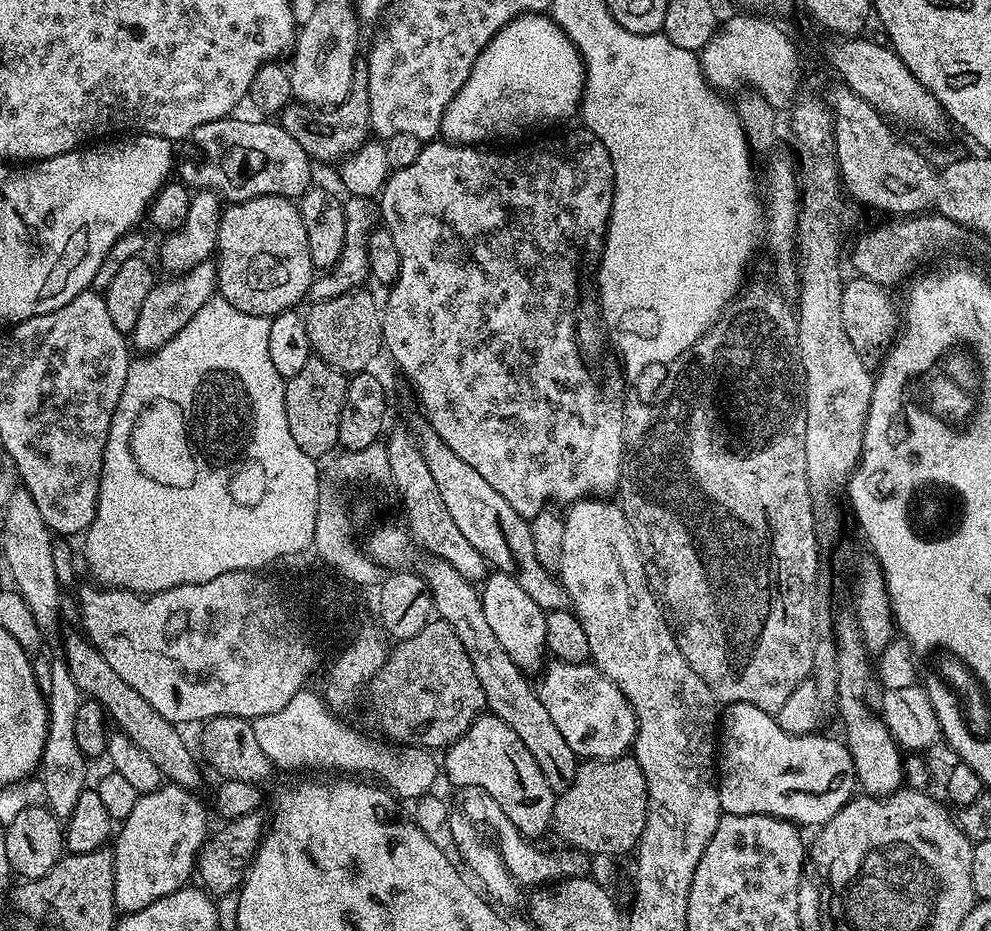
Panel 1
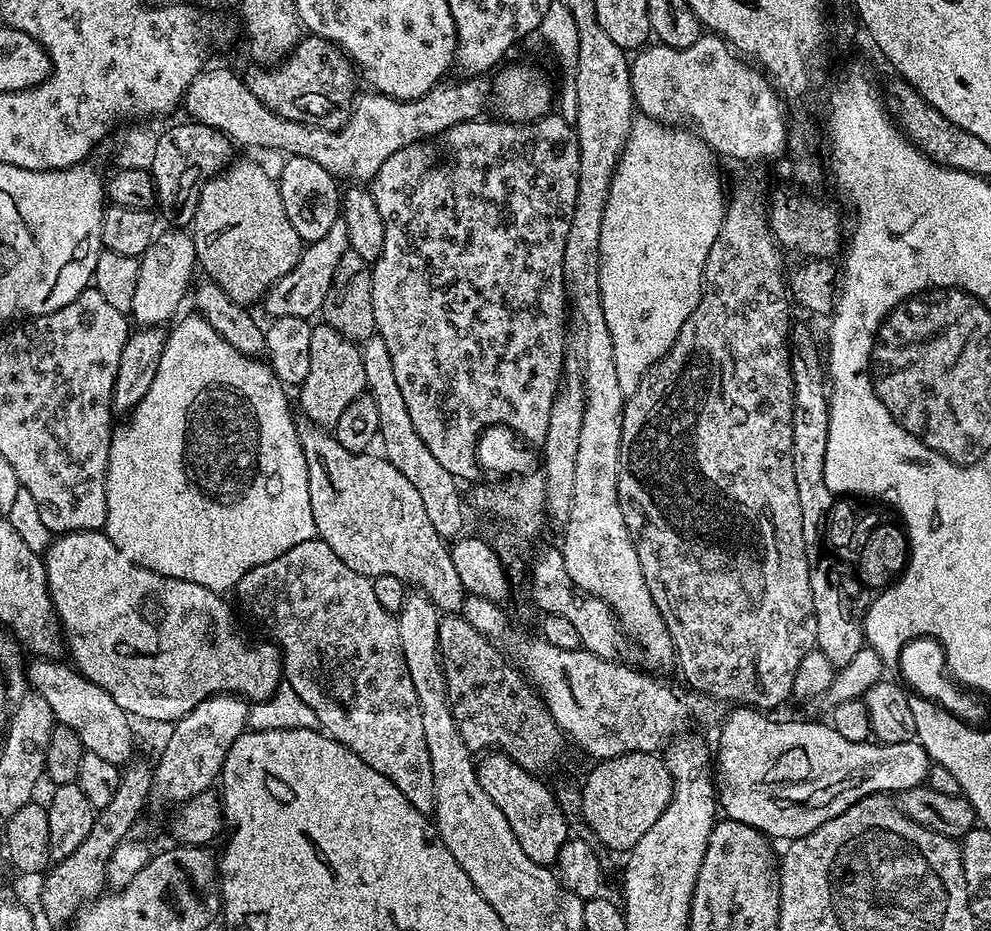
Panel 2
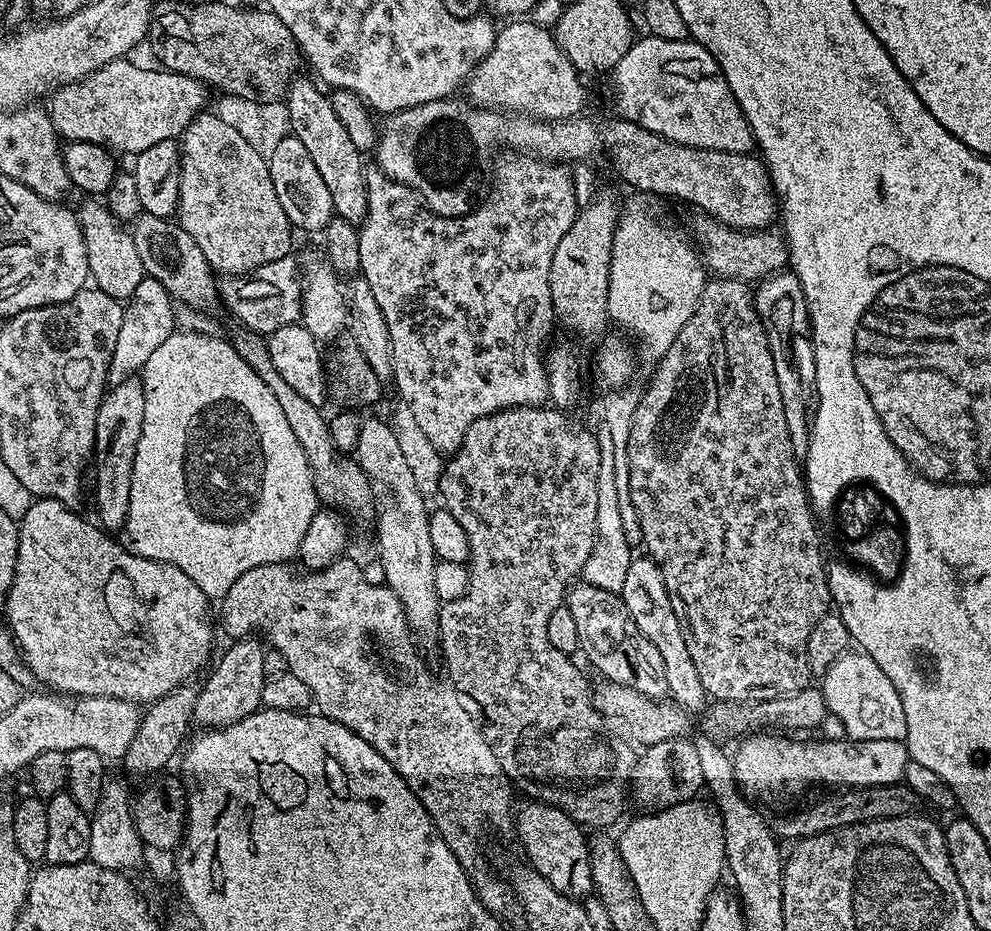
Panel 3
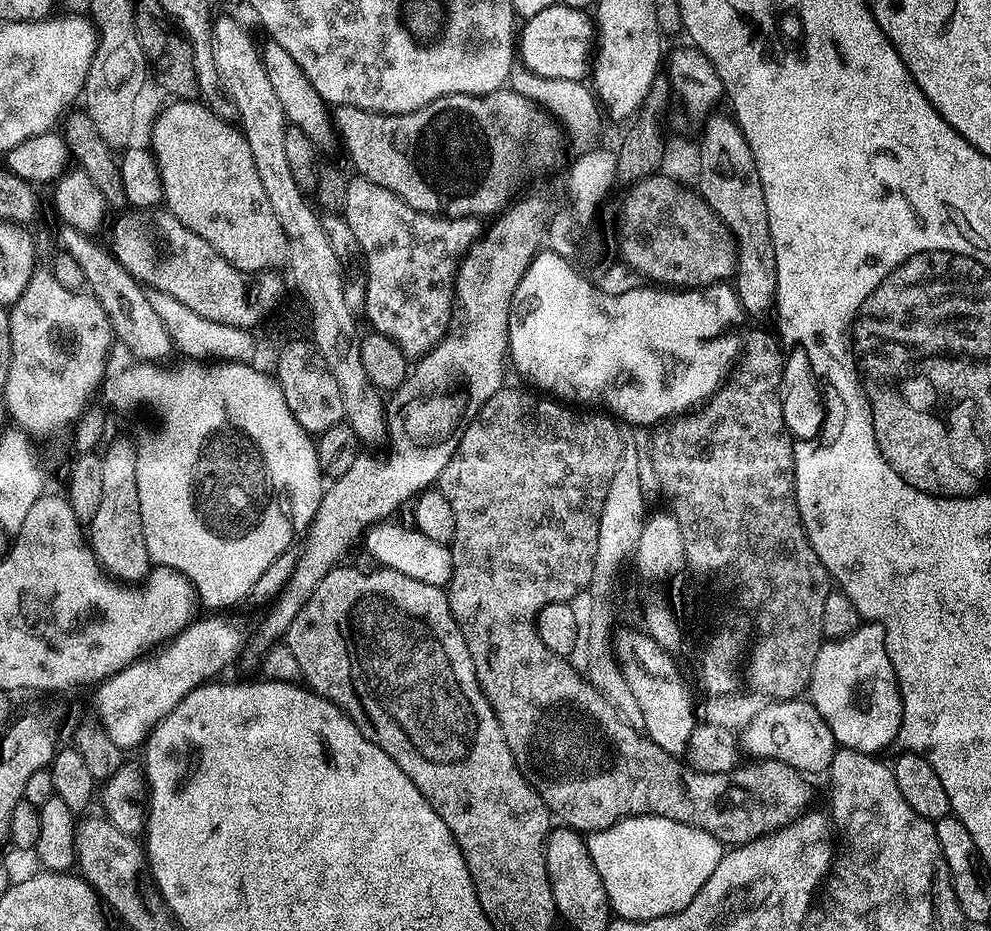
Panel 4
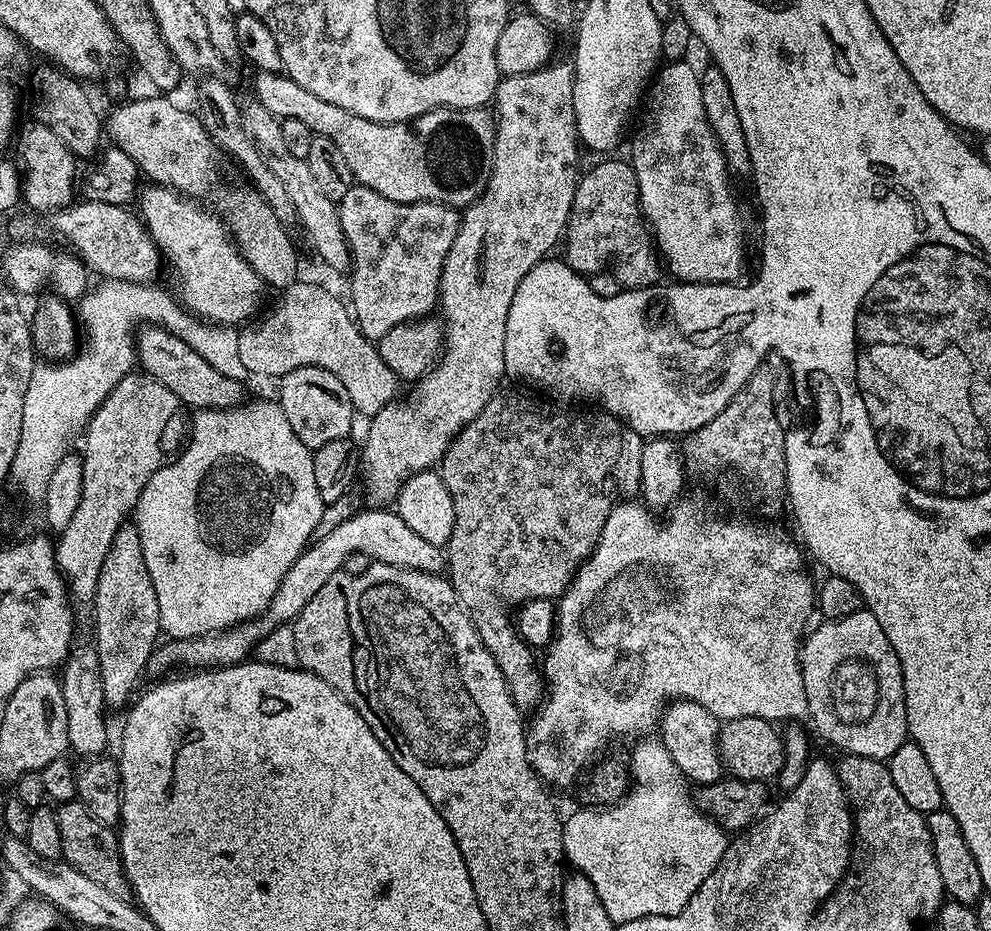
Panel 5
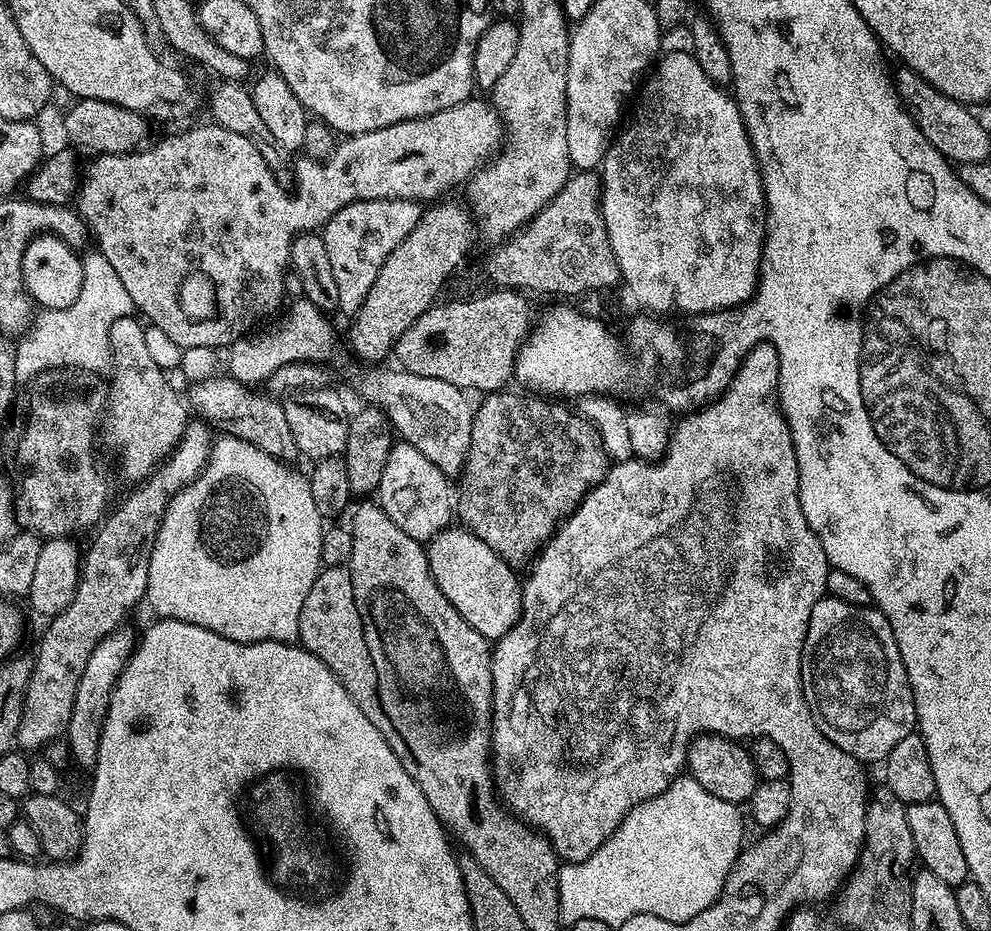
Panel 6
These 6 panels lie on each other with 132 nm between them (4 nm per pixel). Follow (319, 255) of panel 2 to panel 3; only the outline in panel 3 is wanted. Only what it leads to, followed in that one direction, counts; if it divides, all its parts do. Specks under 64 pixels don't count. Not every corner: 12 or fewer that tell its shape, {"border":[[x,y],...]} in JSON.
{"border":[[288,256],[219,281],[219,303],[267,334],[301,319]]}

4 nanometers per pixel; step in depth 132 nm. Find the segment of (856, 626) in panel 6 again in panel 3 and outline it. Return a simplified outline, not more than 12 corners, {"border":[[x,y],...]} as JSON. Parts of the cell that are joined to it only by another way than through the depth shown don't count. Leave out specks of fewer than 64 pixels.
{"border":[[862,651],[824,671],[850,740],[907,741],[894,682]]}

